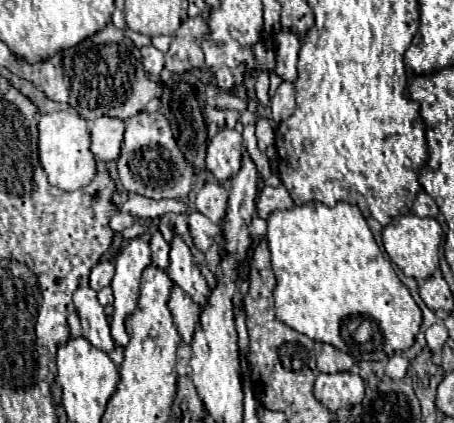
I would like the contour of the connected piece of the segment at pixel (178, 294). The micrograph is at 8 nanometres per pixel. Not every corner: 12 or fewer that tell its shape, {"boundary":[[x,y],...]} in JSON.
{"boundary":[[173,285],[169,311],[181,337],[191,341],[201,307]]}

